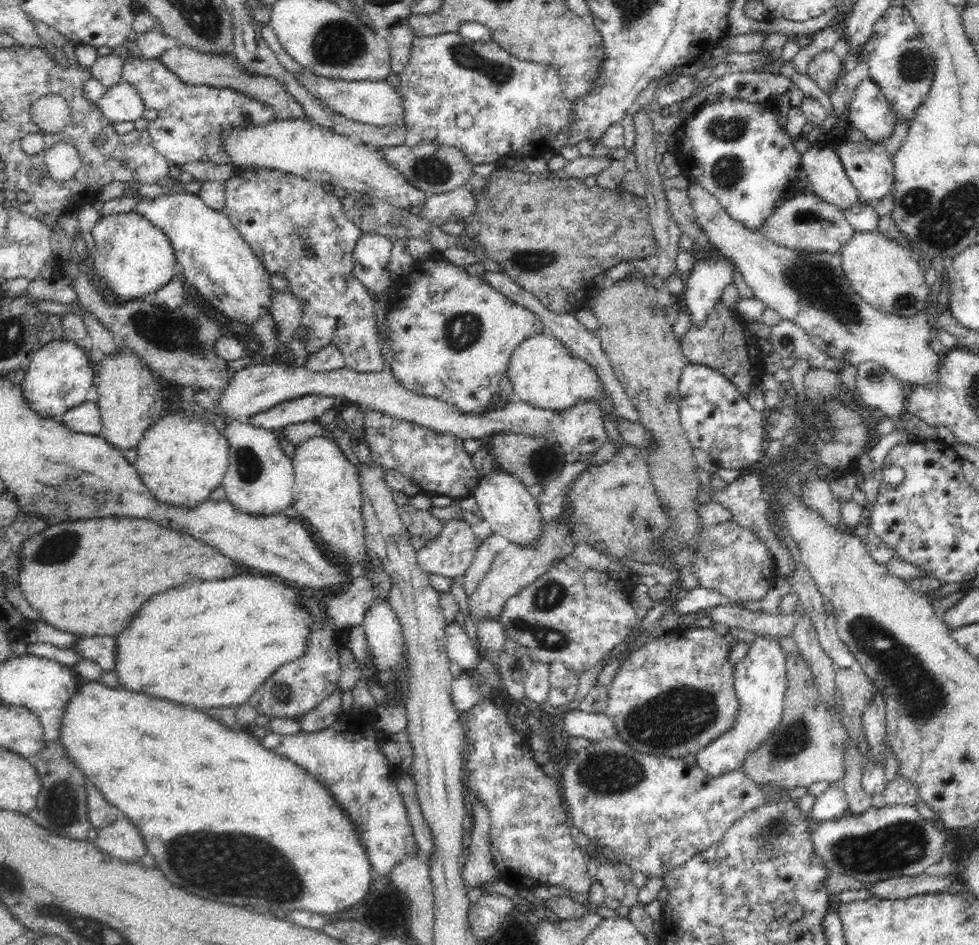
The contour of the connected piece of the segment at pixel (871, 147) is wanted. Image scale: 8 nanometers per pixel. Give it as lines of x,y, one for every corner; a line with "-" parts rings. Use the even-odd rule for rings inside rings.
827,134
821,136
817,144
830,144
835,148
835,153
839,156
840,162
846,171
848,180
854,185
859,196
862,196
868,203
871,200
880,200
886,194
890,194
893,187
893,178
895,177
895,168
893,165
892,153
886,150
886,145
876,144
875,142
864,139
860,142
853,142
848,137
837,139
828,139

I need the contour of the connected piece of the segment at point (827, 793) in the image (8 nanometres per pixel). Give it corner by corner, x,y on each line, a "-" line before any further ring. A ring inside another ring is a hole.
830,783
829,787
816,797
816,803
809,815
814,822
838,820
849,815
849,803
843,787

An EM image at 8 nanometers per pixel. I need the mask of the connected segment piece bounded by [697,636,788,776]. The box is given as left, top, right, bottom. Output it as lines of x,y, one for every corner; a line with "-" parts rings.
758,636
750,642
748,650
733,670
734,688
739,702
735,723
730,731
697,752
697,765
710,776
720,776
740,768
746,756
754,752
764,740
768,740
782,720
784,694
788,690
787,653
780,643

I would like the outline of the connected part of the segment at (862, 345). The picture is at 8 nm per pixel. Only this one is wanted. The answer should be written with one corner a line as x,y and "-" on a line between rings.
693,182
687,188
692,211
700,228
706,232
708,241
728,260
737,263
743,278
750,287
756,299
766,303
780,314
781,318
801,326
808,334
814,347
826,352
828,356
838,362
848,363
854,367
866,362
876,362
884,366
901,384
913,388
936,386
938,372
943,353
937,354
930,347
934,339
934,329
931,324
931,311
925,309
917,315
901,317
874,308
852,290
848,279
844,276
840,253
806,252
794,248
780,246
768,240
758,231
746,229
742,223
736,222
725,208
713,197
711,192

